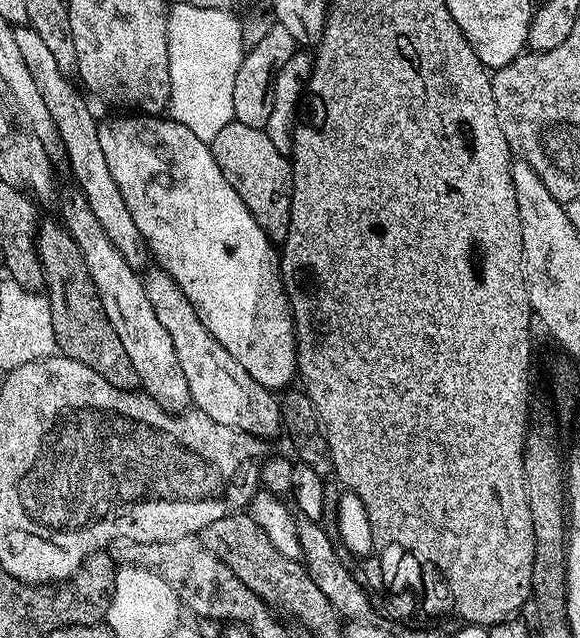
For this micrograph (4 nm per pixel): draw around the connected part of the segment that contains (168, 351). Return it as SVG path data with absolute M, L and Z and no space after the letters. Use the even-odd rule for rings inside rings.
M74 196L64 203L61 219L73 235L77 247L81 247L81 255L85 255L85 267L89 267L93 287L97 287L101 307L105 307L105 315L109 323L113 323L113 331L117 331L129 360L133 362L142 392L148 393L166 413L178 415L192 404L192 399L189 382L178 363L169 331L161 327L161 322L153 311L153 304L145 293L142 276L133 267L129 267L129 263L125 263L125 255L121 255L121 251L113 245L113 239L109 239L105 227L101 227L97 215L93 215L86 197Z

